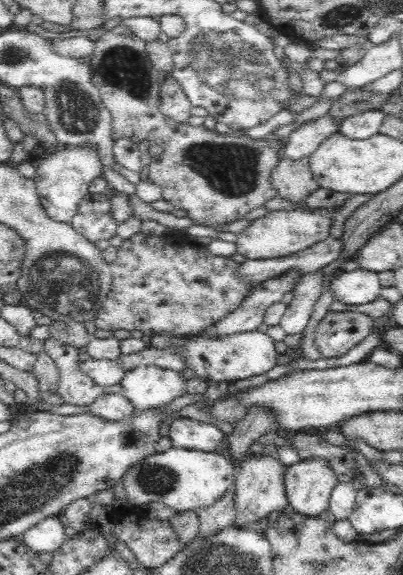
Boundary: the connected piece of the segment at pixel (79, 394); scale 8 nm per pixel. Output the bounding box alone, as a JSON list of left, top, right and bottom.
[42,336,104,406]

